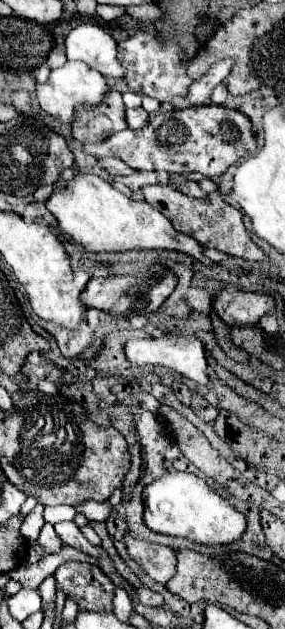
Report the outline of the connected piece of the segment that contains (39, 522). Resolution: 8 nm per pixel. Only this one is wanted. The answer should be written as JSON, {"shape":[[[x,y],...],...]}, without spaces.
{"shape":[[[36,504],[36,508],[26,516],[26,520],[22,524],[22,532],[24,532],[26,540],[36,540],[38,538],[40,528],[45,524],[42,514],[44,514],[44,508],[42,508],[41,504]]]}

